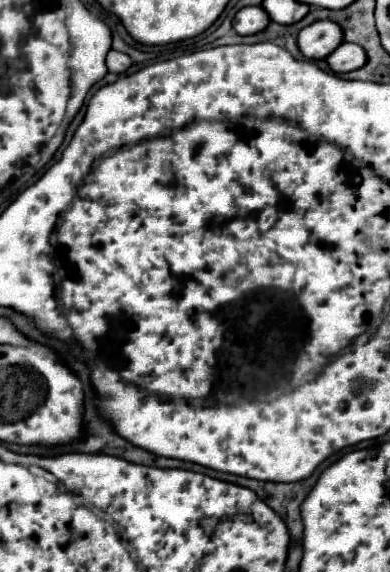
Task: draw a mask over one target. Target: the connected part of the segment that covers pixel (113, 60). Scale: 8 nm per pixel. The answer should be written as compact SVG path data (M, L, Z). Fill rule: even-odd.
M109 50L109 54L107 54L107 68L109 68L109 72L121 74L121 72L125 72L129 66L131 66L131 58L129 58L127 54L117 52L117 50Z

